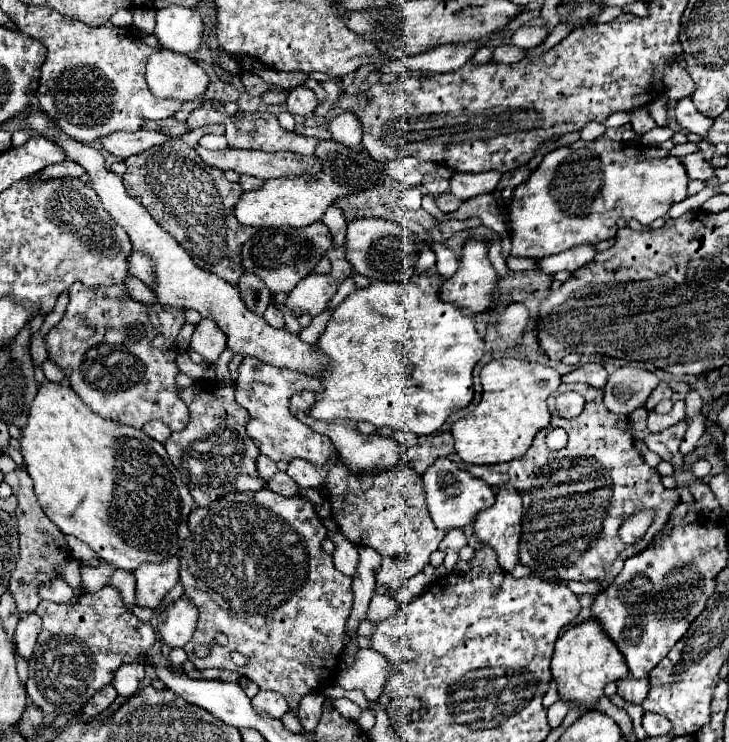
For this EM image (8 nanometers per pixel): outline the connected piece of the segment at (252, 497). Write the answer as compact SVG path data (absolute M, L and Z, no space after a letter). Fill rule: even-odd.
M263 488L259 492L231 492L219 500L215 500L215 504L209 504L207 508L193 508L191 510L191 516L187 520L189 528L191 528L191 536L183 542L183 548L179 552L179 582L183 584L183 596L187 600L191 600L197 610L199 610L199 622L197 622L197 630L193 634L193 638L189 640L189 644L185 644L185 652L189 656L189 660L199 668L199 670L205 670L205 668L227 668L227 670L235 670L239 672L241 676L247 676L249 680L257 682L257 686L261 690L275 690L279 694L285 696L287 704L289 704L289 710L291 712L297 712L299 708L299 702L303 696L311 694L311 692L319 692L323 688L327 688L329 684L333 684L339 676L339 662L341 662L341 652L343 652L343 646L345 646L345 624L349 620L349 614L351 614L351 608L353 608L353 592L351 592L351 584L353 584L353 578L351 576L345 576L341 574L335 564L333 564L333 558L331 554L327 554L323 548L321 548L321 542L327 538L327 528L323 526L321 518L317 516L313 504L301 496L281 496L281 494L275 494L271 492L269 488ZM217 632L223 632L229 642L227 646L219 646L215 642L215 636ZM197 646L209 646L209 654L199 658L195 654L195 648ZM231 652L239 652L247 658L247 664L245 666L235 666L233 660L231 660Z

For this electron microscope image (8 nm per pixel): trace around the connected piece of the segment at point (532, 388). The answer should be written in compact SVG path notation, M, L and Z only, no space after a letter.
M497 358L481 370L483 398L473 412L451 426L455 452L467 464L497 464L523 456L537 430L551 420L547 396L561 384L561 376L551 366L517 358Z

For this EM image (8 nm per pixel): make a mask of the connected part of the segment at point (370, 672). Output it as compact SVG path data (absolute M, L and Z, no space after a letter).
M365 648L357 652L353 668L341 672L339 684L347 690L363 690L368 701L376 701L383 694L389 674L391 662L373 648Z

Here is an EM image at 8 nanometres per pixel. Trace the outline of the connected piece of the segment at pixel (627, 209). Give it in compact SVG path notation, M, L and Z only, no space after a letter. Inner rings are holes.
M599 136L597 140L583 142L575 140L569 146L559 146L551 150L551 172L545 168L537 168L531 172L531 176L515 186L511 204L507 208L509 222L511 224L511 256L525 256L525 258L543 258L551 254L565 252L579 244L591 244L595 246L601 240L611 240L615 236L617 222L635 218L643 226L649 226L653 220L663 218L673 202L681 202L687 198L687 172L679 158L669 156L663 148L649 148L641 144L623 144L615 142L609 136ZM595 156L601 160L599 170L599 186L595 192Z

